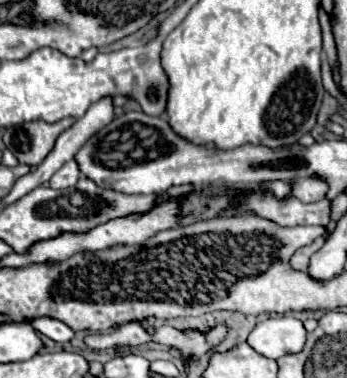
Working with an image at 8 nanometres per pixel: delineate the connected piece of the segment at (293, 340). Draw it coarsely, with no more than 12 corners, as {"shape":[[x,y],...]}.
{"shape":[[293,316],[259,322],[247,336],[265,358],[299,352],[303,322]]}

